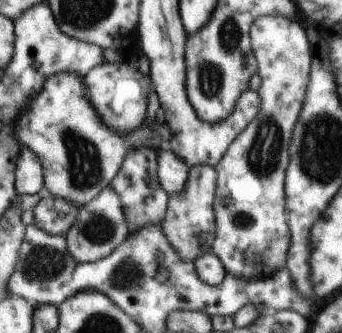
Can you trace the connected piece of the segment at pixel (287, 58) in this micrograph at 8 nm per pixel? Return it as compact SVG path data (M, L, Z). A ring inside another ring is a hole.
M262 16L250 29L251 47L262 82L257 92L260 106L256 118L232 141L220 162L214 166L217 174L213 200L216 230L211 249L226 271L236 278L270 275L286 268L287 255L292 252L285 211L285 172L289 165L293 130L305 101L312 66L311 46L304 26L303 21L285 16Z

